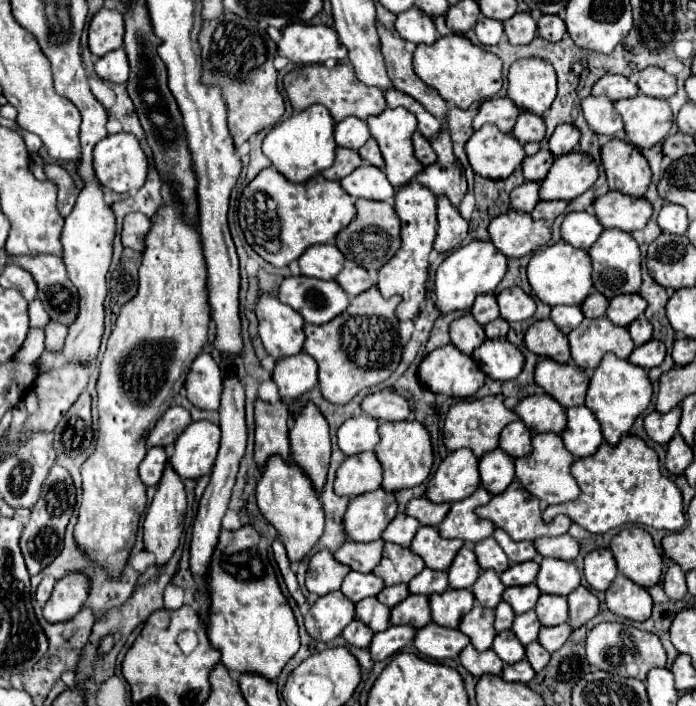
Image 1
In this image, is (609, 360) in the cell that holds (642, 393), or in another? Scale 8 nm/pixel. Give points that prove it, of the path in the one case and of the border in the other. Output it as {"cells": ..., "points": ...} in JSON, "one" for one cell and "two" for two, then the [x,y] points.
{"cells":"one","points":[[632,377]]}

